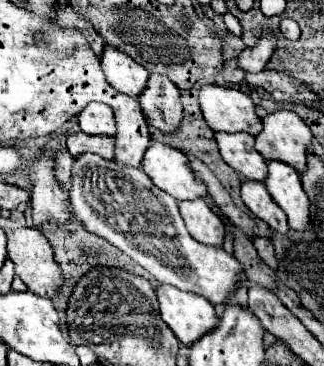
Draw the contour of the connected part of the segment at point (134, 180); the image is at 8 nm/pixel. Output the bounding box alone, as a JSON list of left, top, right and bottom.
[69,153,243,305]

